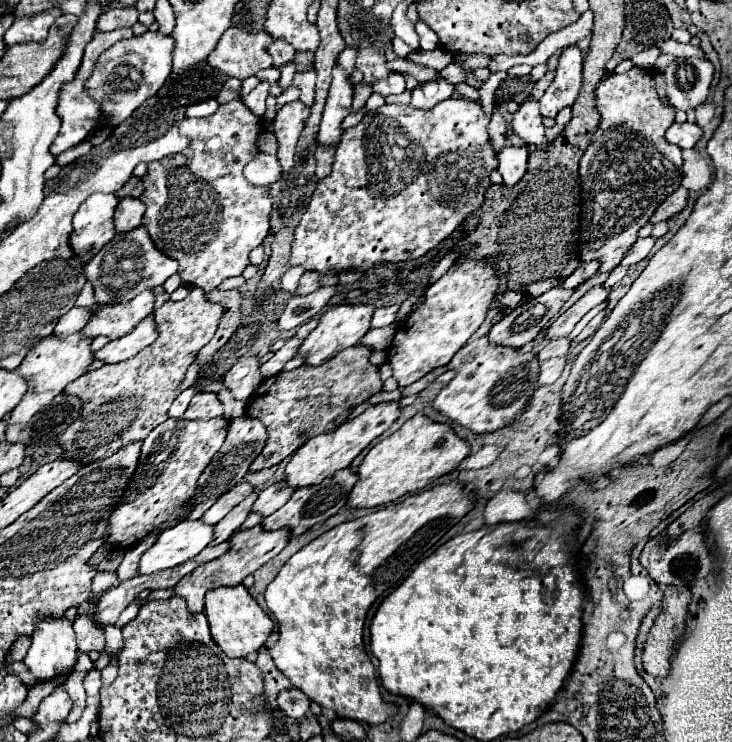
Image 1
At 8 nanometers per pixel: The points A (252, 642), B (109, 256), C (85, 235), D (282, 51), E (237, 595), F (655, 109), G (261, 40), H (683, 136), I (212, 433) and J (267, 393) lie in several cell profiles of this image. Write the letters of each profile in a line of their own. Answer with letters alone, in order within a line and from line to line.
A E
B
C
D
F
G
H
I
J

